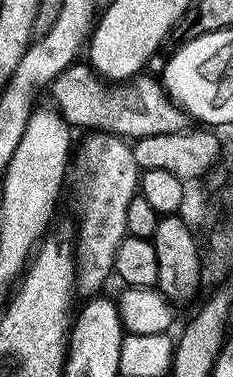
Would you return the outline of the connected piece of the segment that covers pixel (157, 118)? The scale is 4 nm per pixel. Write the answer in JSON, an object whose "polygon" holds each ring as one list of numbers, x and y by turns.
{"polygon":[[75,62,59,73,50,84,55,103,53,106,73,128,92,127,90,129,99,129,130,141,143,141,148,136,162,136,185,130,184,111,175,105,157,78,152,79,146,74,139,73,117,87,109,87,96,76,87,62]]}

